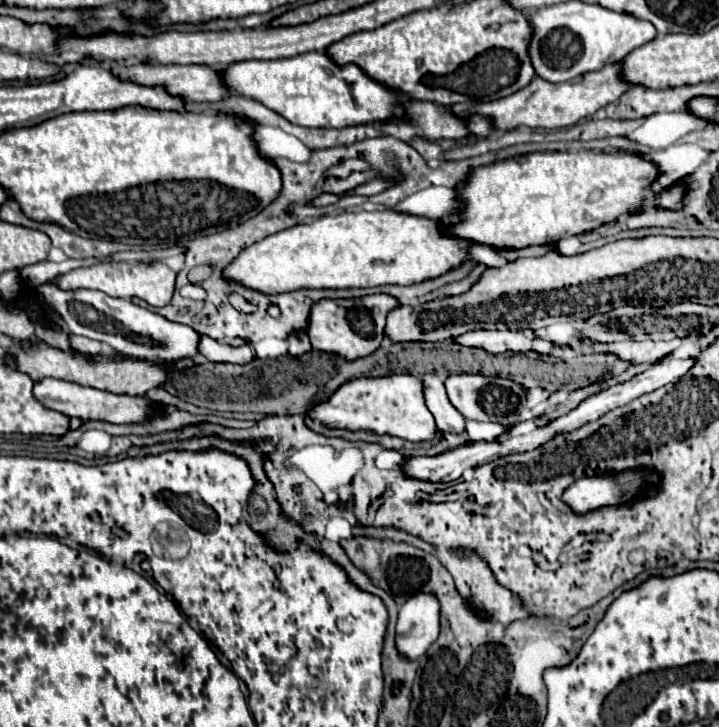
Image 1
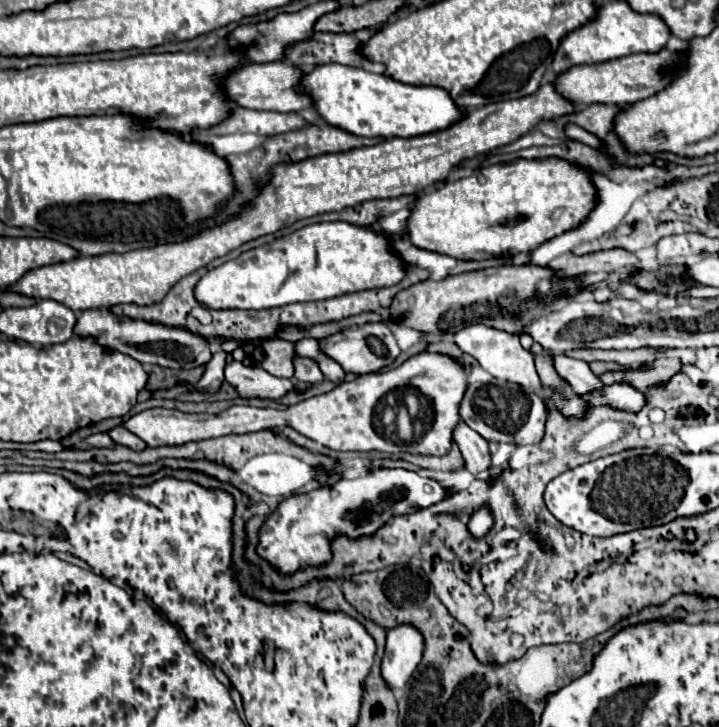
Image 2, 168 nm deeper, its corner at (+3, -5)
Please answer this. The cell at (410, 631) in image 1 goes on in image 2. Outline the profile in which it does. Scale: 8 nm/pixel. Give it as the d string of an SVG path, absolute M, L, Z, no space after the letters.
M404 622L388 630L386 652L382 660L382 676L392 690L404 686L410 680L412 672L422 660L422 650L424 636L414 624Z

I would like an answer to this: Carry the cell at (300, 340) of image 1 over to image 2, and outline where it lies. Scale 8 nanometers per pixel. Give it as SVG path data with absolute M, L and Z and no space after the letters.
M294 358L294 380L298 382L306 382L306 384L316 384L322 382L324 376L318 368L318 362L314 362L312 358Z

